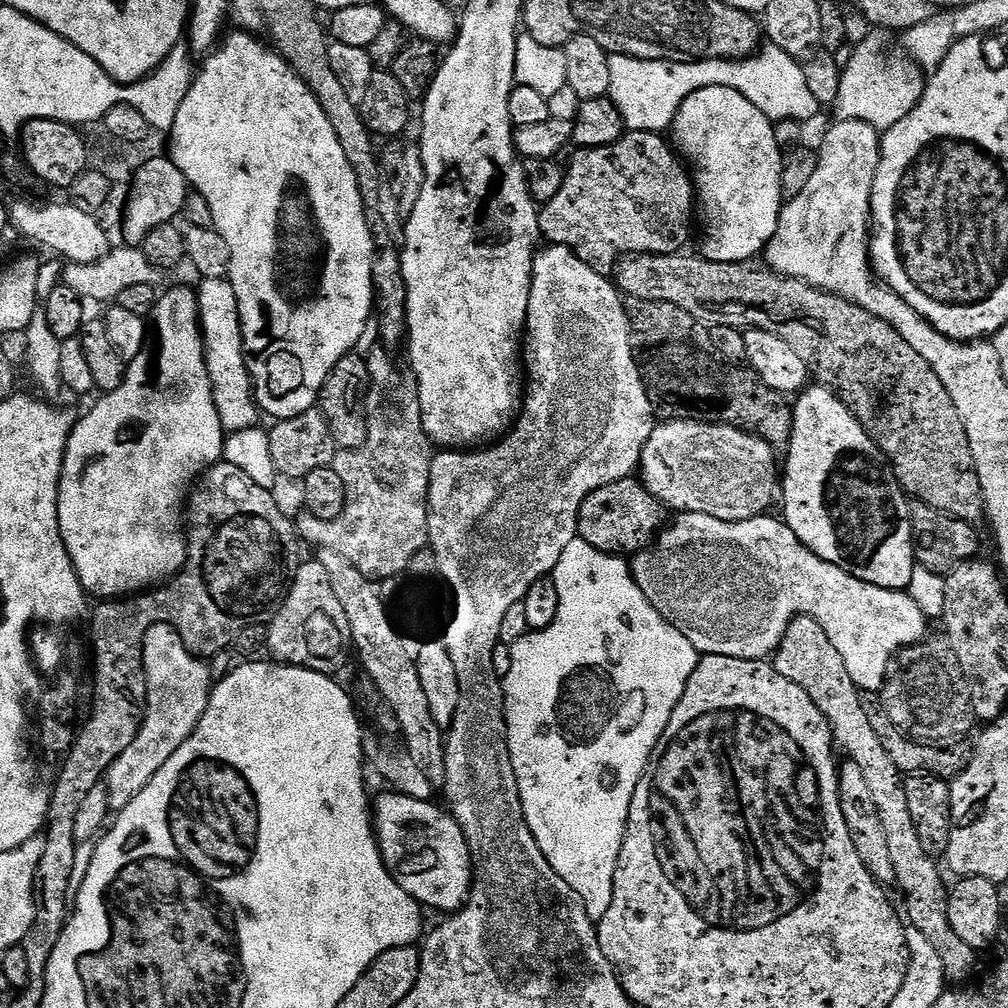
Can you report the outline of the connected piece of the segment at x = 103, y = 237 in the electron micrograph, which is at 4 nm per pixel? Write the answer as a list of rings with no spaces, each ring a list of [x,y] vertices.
[[[28,200],[11,201],[10,211],[12,214],[12,224],[17,233],[28,240],[33,240],[36,244],[41,244],[44,248],[49,248],[52,252],[57,252],[60,256],[65,256],[65,261],[73,264],[89,264],[104,259],[110,251],[108,236],[100,229],[100,220],[90,214],[82,214],[71,202],[64,204],[31,204]]]

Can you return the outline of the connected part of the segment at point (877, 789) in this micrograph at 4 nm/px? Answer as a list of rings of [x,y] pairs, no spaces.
[[[798,616],[789,624],[780,647],[774,653],[774,667],[778,670],[778,674],[782,674],[782,678],[790,678],[790,682],[794,682],[794,686],[802,686],[802,690],[806,690],[806,694],[810,694],[814,706],[818,706],[818,710],[822,710],[822,714],[828,719],[833,741],[838,745],[839,751],[841,753],[848,752],[844,753],[847,759],[857,764],[861,768],[866,782],[870,782],[870,791],[878,806],[878,814],[882,818],[882,827],[886,830],[886,839],[890,845],[890,859],[894,862],[898,888],[908,895],[904,900],[905,906],[908,907],[907,923],[913,928],[922,930],[922,934],[926,934],[930,946],[934,946],[938,958],[942,958],[945,977],[957,976],[960,979],[957,981],[971,981],[968,979],[971,978],[972,971],[976,968],[977,949],[966,946],[966,942],[962,942],[962,938],[958,938],[957,931],[950,924],[950,910],[948,909],[950,888],[947,883],[944,885],[945,873],[942,868],[942,873],[940,873],[940,868],[936,865],[939,863],[930,854],[926,854],[926,850],[922,850],[922,842],[918,839],[918,830],[914,830],[914,818],[910,818],[910,805],[906,800],[904,776],[898,770],[898,766],[894,766],[890,754],[886,754],[874,726],[870,726],[869,709],[864,709],[865,697],[850,678],[850,670],[846,670],[846,662],[842,662],[842,654],[838,654],[838,650],[834,650],[834,642],[830,642],[830,638],[826,638],[826,630],[822,630],[822,626],[817,620],[809,616]]]

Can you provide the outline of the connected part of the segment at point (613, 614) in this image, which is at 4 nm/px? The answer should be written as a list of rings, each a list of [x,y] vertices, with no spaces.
[[[575,539],[562,550],[562,558],[558,558],[558,566],[553,570],[550,577],[558,590],[557,618],[548,629],[544,631],[529,631],[528,635],[511,645],[512,668],[503,677],[504,685],[504,717],[508,727],[508,745],[512,748],[512,765],[518,773],[520,782],[520,797],[524,813],[528,819],[530,830],[550,866],[582,898],[590,918],[599,922],[610,910],[612,891],[614,890],[614,874],[618,866],[620,851],[624,845],[624,832],[628,828],[628,815],[630,814],[630,802],[634,798],[634,790],[638,782],[644,777],[648,768],[648,762],[652,759],[652,752],[656,749],[656,743],[662,738],[666,726],[670,722],[672,712],[678,706],[686,686],[696,669],[701,653],[687,640],[668,620],[654,610],[654,606],[642,594],[638,582],[632,577],[632,569],[627,559],[619,556],[611,556],[605,552],[599,552],[594,546],[590,546],[585,540]]]

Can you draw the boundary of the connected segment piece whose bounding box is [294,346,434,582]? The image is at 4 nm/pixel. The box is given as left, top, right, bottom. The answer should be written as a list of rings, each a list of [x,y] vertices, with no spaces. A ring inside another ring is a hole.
[[[379,346],[372,353],[367,353],[368,375],[370,383],[368,385],[368,394],[366,397],[366,419],[368,421],[368,443],[366,451],[363,453],[364,461],[361,462],[360,468],[364,471],[364,496],[353,495],[350,500],[351,507],[364,508],[364,516],[360,512],[352,512],[346,510],[337,520],[319,520],[314,518],[314,514],[310,514],[306,510],[301,511],[301,516],[294,520],[294,528],[298,533],[301,541],[305,545],[313,544],[313,549],[319,550],[336,550],[338,554],[342,554],[342,558],[346,558],[358,570],[362,570],[362,574],[371,576],[373,580],[379,582],[381,580],[390,580],[399,577],[401,574],[407,573],[410,558],[414,558],[414,554],[418,554],[423,548],[429,547],[428,543],[428,487],[430,486],[430,466],[432,465],[432,457],[434,455],[434,445],[432,439],[426,434],[424,423],[422,422],[422,406],[420,405],[420,391],[416,385],[415,375],[411,371],[402,369],[396,365],[396,360],[391,356],[389,349]]]

